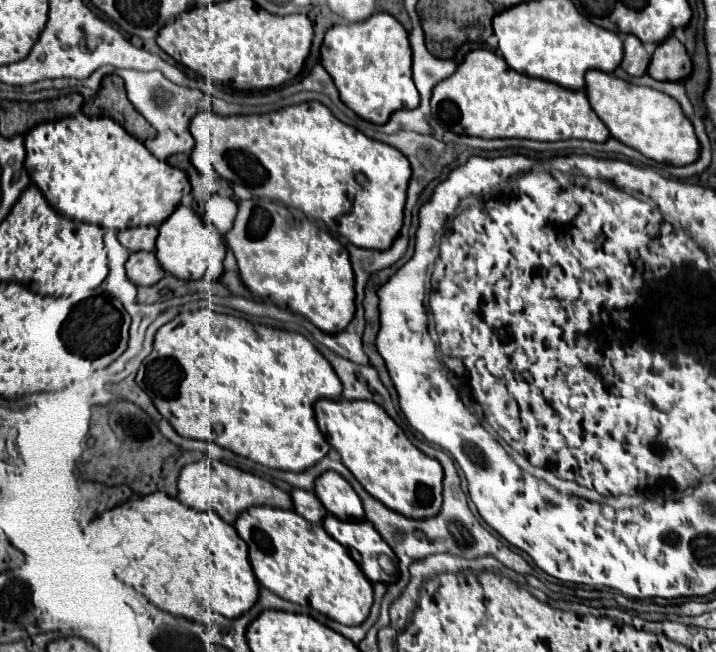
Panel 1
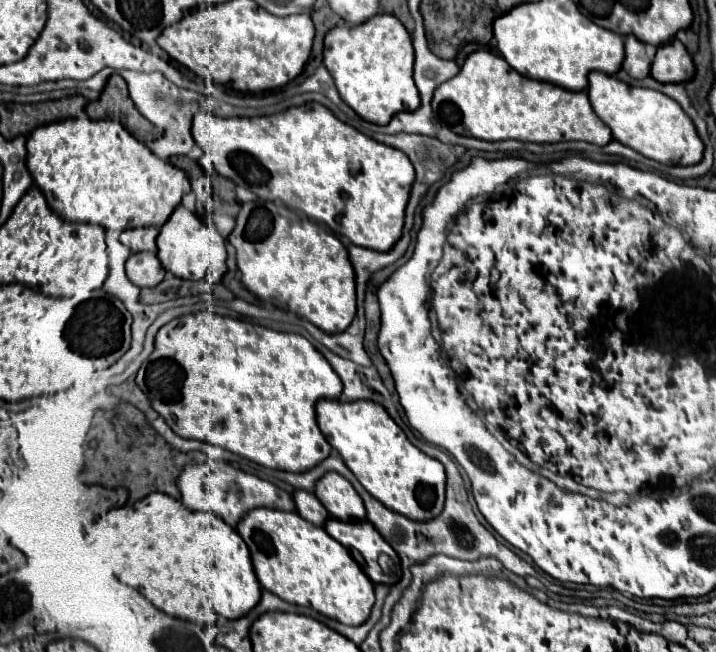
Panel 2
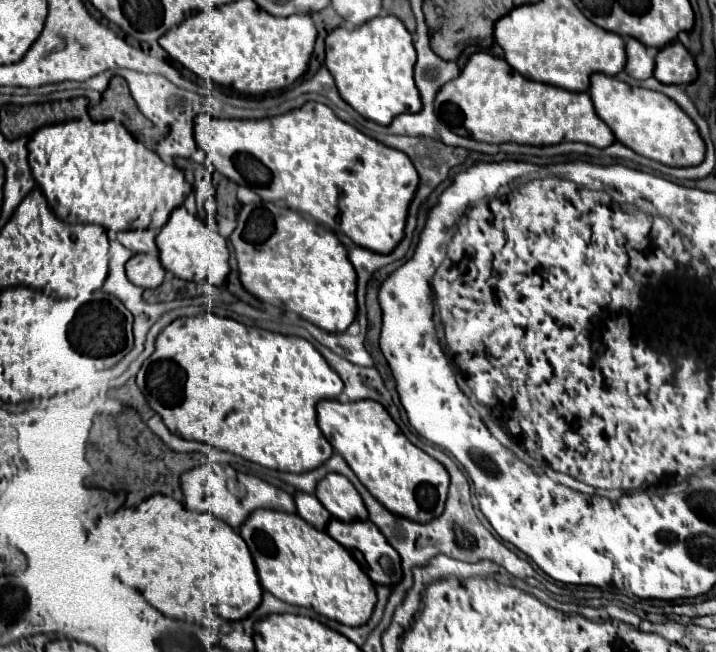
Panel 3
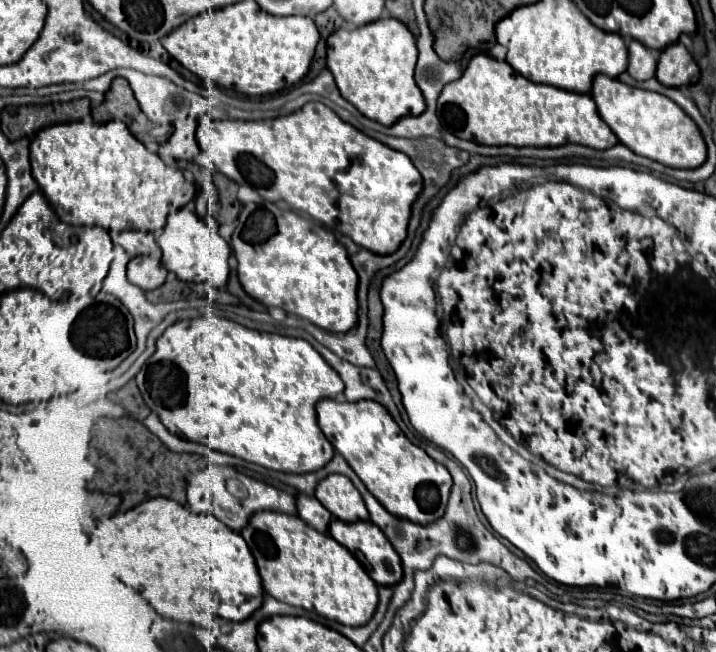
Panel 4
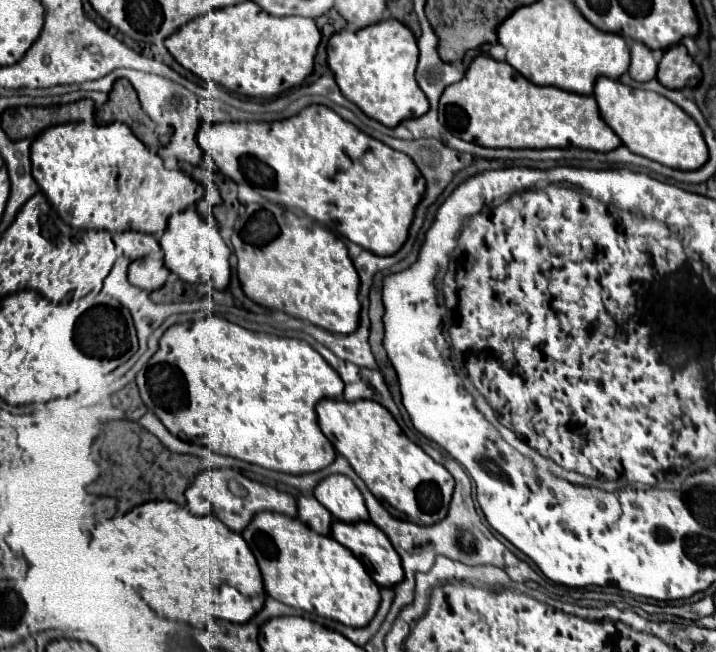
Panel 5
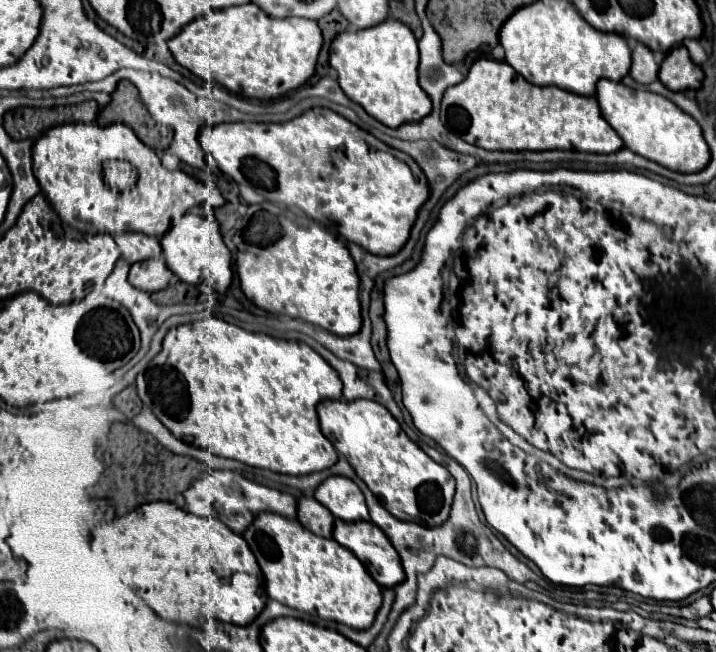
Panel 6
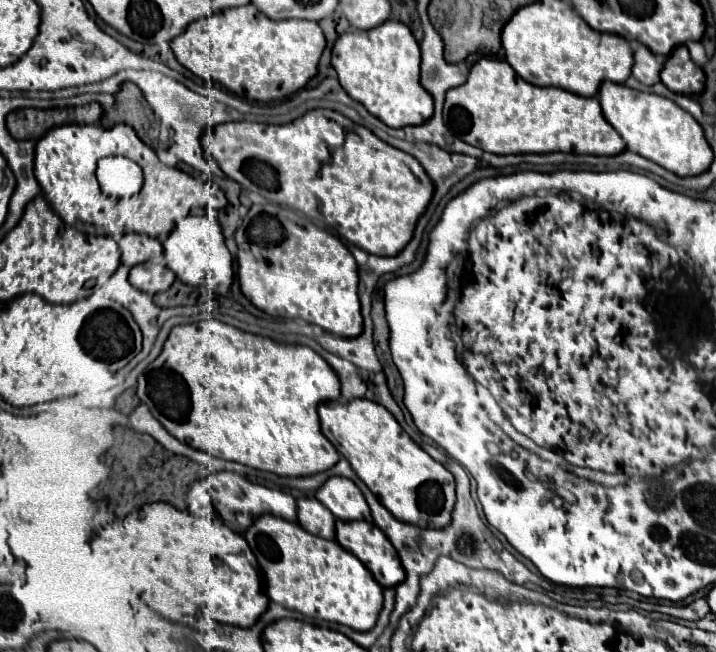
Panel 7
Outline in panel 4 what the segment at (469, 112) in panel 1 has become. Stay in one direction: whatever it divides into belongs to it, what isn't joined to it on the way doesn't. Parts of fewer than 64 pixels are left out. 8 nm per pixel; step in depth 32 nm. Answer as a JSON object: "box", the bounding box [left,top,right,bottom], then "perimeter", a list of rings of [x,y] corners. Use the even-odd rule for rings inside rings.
{"box":[438,54,618,150],"perimeter":[[[488,54],[474,56],[462,78],[444,86],[438,98],[438,118],[454,136],[486,146],[544,148],[582,144],[594,150],[608,150],[618,144],[614,132],[600,118],[590,94],[534,84],[510,68],[510,64]]]}

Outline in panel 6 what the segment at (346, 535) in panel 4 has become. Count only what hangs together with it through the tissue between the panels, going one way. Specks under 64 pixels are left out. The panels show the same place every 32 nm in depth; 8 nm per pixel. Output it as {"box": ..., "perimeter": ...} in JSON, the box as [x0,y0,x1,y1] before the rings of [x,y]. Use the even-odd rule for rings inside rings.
{"box":[334,520,404,588],"perimeter":[[[336,520],[334,522],[334,540],[338,544],[342,544],[344,548],[348,548],[352,554],[356,554],[356,558],[362,564],[366,564],[368,572],[372,574],[372,578],[382,588],[394,588],[396,584],[400,584],[400,580],[404,580],[404,568],[400,564],[400,556],[394,552],[392,544],[384,536],[384,532],[380,532],[380,528],[376,528],[376,524],[372,524],[372,522],[342,522],[342,520]]]}

